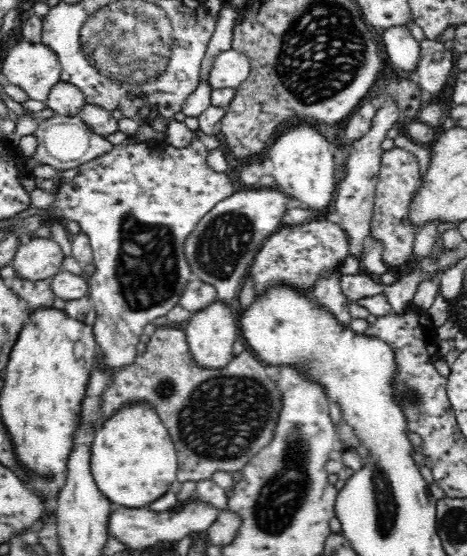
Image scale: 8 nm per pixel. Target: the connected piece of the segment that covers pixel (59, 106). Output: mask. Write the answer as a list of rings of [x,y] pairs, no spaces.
[[[59,81],[51,89],[49,99],[45,103],[57,114],[73,117],[81,111],[81,108],[86,104],[86,99],[79,87],[73,86],[73,83]]]

